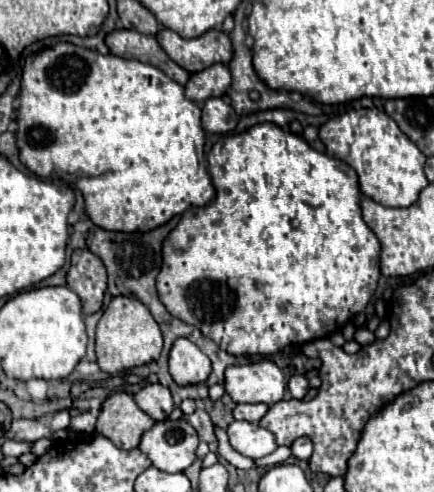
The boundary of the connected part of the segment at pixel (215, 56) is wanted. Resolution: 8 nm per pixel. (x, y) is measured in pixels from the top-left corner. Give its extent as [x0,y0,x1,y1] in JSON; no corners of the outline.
[156,29,234,73]

